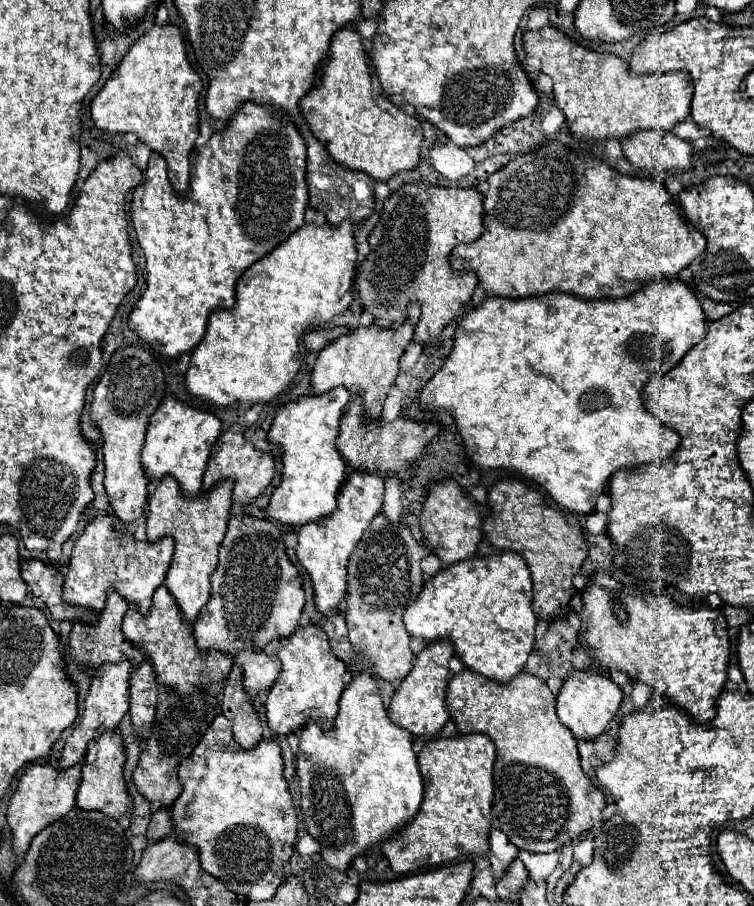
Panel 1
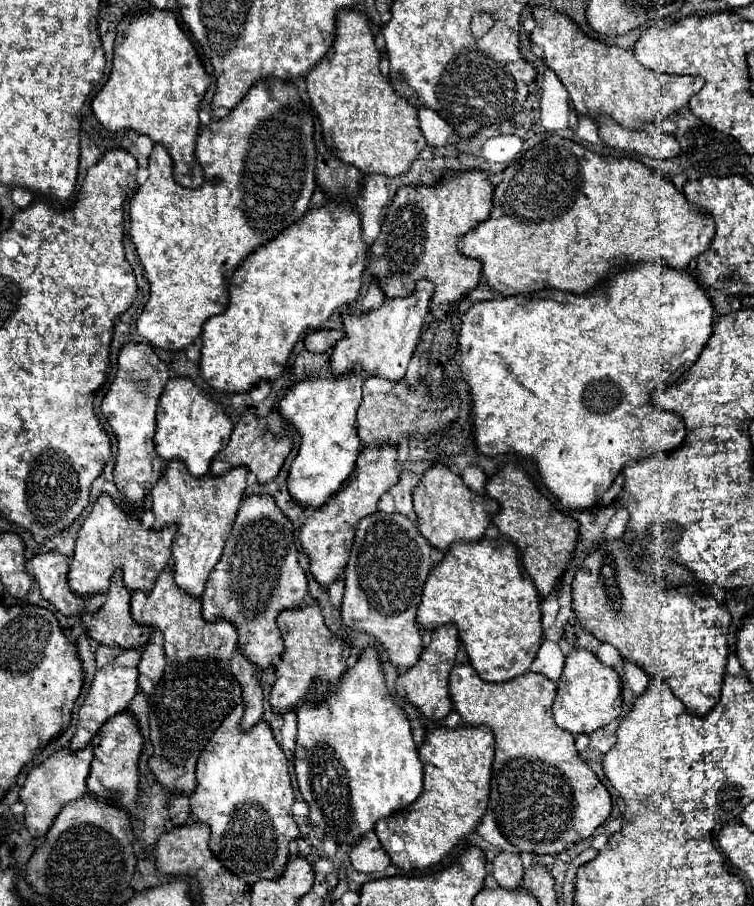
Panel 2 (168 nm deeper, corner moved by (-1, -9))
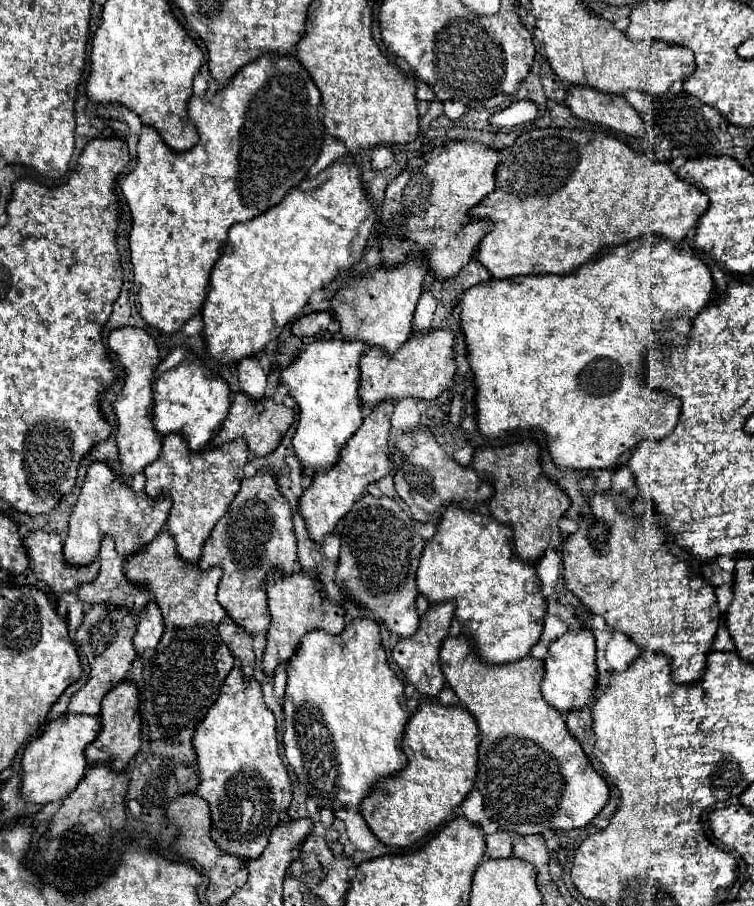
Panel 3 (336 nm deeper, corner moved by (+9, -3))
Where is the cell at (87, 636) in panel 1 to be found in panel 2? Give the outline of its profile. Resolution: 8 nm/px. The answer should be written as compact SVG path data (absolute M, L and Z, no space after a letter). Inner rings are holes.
M117 569L113 573L113 581L111 581L109 591L107 591L107 601L103 603L99 613L83 613L81 621L85 623L89 637L97 643L119 645L125 649L143 649L147 643L147 637L151 637L153 629L143 629L143 625L135 625L135 621L131 621L131 593L123 585L121 575L123 575L121 569Z

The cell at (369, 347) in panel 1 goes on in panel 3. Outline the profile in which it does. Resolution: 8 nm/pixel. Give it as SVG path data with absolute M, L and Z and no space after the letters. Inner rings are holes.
M411 255L395 269L379 267L377 271L363 275L359 281L349 281L331 299L331 311L339 323L339 337L347 341L363 341L367 347L375 345L393 355L413 333L413 311L423 293L425 275L427 261L419 255Z

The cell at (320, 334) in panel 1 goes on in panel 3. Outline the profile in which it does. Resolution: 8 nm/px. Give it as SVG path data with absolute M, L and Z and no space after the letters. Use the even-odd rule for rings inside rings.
M309 313L309 315L303 315L299 317L293 327L291 327L291 333L297 335L297 337L313 337L313 335L319 335L319 333L325 333L327 331L327 325L333 321L331 313Z

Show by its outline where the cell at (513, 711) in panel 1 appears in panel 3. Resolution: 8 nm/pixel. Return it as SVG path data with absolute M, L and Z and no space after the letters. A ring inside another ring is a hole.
M447 637L443 641L439 661L447 685L459 697L461 705L477 719L481 731L475 787L483 795L485 815L495 821L501 831L513 831L517 835L543 835L549 829L585 827L605 807L609 789L605 779L591 767L581 745L569 735L563 715L543 701L543 663L533 657L525 657L505 665L487 665L477 659L465 637Z

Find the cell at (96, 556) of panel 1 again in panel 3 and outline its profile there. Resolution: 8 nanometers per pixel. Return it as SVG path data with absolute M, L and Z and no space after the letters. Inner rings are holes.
M101 461L91 463L87 471L87 479L71 511L69 533L63 545L63 557L73 567L85 567L93 563L99 557L101 539L105 535L113 537L115 549L123 559L133 557L139 551L143 551L145 545L149 545L159 535L159 531L167 523L169 511L171 511L169 495L153 503L153 499L149 499L145 493L137 495L127 483L119 481L117 475L107 467L107 463L101 463Z

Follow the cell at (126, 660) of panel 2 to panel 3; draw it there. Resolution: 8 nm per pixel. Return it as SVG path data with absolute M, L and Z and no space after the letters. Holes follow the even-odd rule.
M89 607L85 611L83 623L77 629L77 643L89 663L89 681L71 697L67 713L71 715L99 715L103 697L121 681L125 681L131 663L135 661L133 635L137 627L137 617L127 611L117 611L117 607Z

